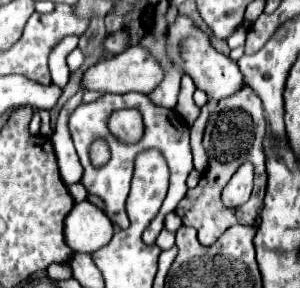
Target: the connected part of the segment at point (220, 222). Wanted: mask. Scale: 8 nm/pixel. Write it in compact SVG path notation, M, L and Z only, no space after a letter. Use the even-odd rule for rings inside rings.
M248 87L228 99L222 99L218 103L218 107L214 109L214 113L210 115L210 121L208 121L206 133L204 133L204 147L210 155L208 169L206 169L204 177L200 179L200 183L194 189L188 189L186 197L176 207L176 213L180 215L182 223L190 225L198 231L198 241L202 245L214 245L218 241L218 237L232 225L252 227L258 221L264 193L266 193L266 167L264 167L264 151L262 151L264 135L266 135L266 119L264 119L262 101ZM244 159L254 163L256 183L254 183L252 199L248 203L244 203L244 207L228 209L222 203L222 189L224 189L224 185L228 185L230 177L236 173L236 167L240 167L240 163L244 163Z

